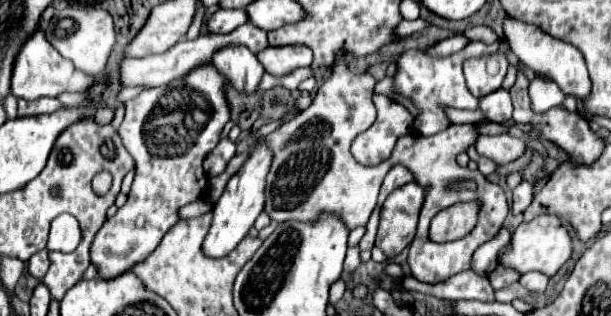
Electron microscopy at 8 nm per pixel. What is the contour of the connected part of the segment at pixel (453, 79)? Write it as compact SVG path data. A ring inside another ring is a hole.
M472 42L462 52L446 56L446 58L430 58L428 54L418 54L418 50L410 50L410 52L404 52L402 58L398 60L398 72L394 76L396 90L412 98L412 102L420 108L420 116L416 118L416 128L424 136L432 136L440 132L442 128L450 126L442 106L454 106L454 108L464 108L464 110L478 108L478 100L472 98L470 90L466 88L464 74L462 74L462 62L472 56L476 56L476 42Z

